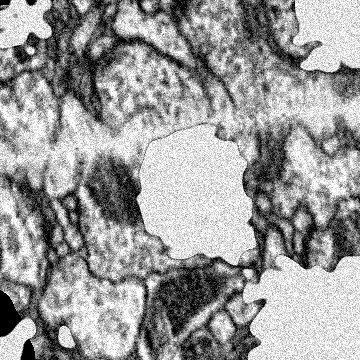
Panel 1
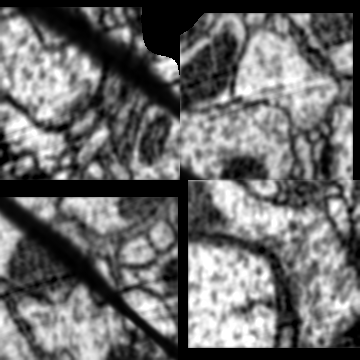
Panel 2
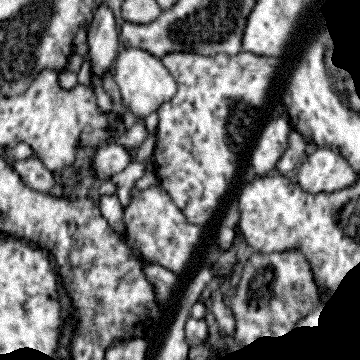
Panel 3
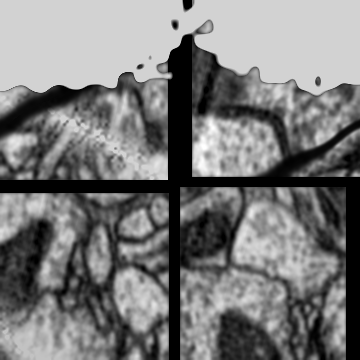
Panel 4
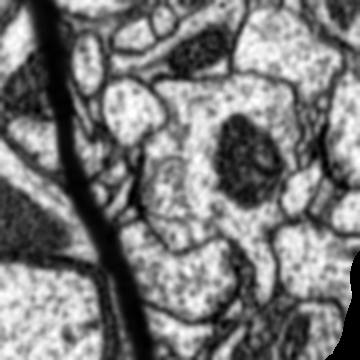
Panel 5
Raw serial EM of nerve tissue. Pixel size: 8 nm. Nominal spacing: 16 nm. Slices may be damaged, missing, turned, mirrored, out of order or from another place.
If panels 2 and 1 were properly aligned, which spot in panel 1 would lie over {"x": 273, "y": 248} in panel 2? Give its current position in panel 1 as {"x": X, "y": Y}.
{"x": 280, "y": 62}

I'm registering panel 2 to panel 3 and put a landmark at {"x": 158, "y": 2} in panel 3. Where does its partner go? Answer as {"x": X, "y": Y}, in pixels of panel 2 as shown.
{"x": 155, "y": 246}

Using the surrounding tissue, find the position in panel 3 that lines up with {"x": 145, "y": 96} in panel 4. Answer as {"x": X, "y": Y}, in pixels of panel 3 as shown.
{"x": 316, "y": 263}

